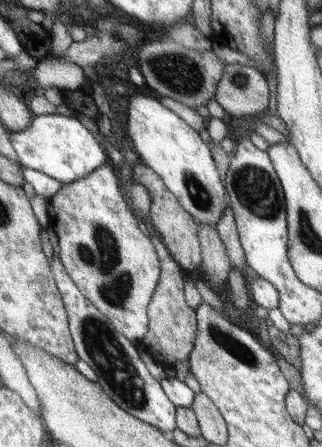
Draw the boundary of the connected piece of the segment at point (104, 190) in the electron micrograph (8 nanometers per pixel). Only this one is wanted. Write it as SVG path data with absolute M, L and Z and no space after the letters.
M108 165L99 167L86 178L61 185L48 201L48 226L58 239L58 256L70 279L126 340L140 343L148 330L148 304L160 278L160 259L154 245L138 230L138 220L126 206L114 172Z

